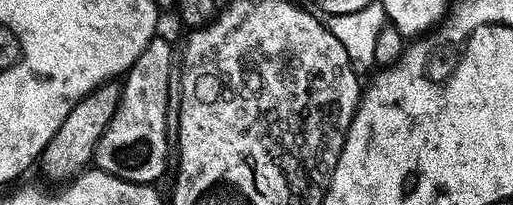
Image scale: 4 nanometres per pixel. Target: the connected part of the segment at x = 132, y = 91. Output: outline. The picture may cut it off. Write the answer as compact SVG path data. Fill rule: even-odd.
M156 39L137 59L137 63L126 74L123 98L113 123L104 132L96 145L94 168L134 185L154 186L167 173L165 119L169 115L169 99L172 91L169 85L172 74L174 48L172 43Z

